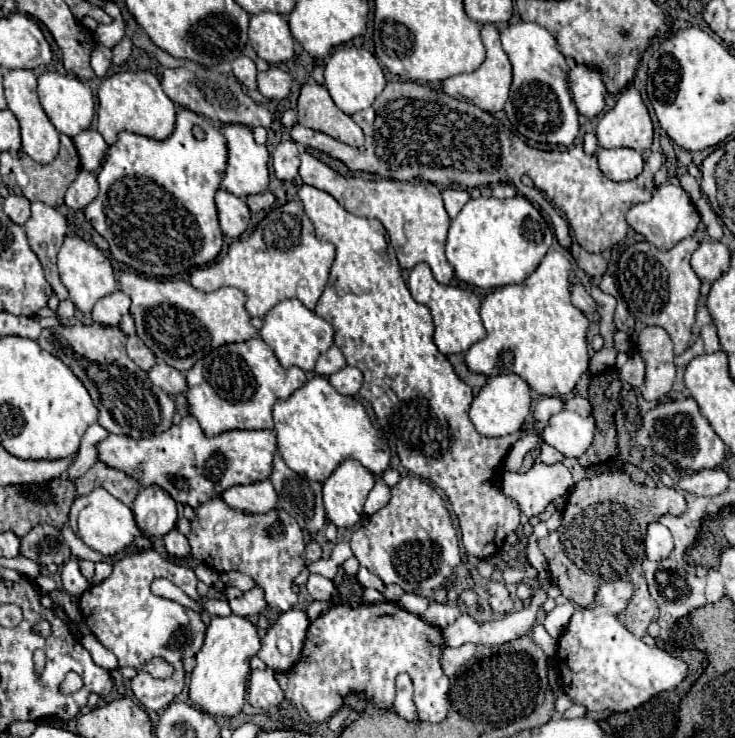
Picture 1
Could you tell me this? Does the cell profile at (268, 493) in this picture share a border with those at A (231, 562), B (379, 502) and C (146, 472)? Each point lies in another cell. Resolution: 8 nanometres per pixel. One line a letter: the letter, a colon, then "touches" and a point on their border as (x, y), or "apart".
A: touches (244, 511)
B: apart
C: touches (243, 484)

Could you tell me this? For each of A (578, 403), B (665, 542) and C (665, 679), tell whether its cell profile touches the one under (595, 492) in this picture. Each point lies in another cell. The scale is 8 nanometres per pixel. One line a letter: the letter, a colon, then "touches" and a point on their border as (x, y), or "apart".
A: apart
B: touches (645, 536)
C: touches (621, 610)

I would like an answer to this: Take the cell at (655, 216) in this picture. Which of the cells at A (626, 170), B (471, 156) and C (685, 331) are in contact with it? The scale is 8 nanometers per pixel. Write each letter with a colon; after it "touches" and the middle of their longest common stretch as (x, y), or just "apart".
A: apart
B: touches (634, 205)
C: touches (668, 249)

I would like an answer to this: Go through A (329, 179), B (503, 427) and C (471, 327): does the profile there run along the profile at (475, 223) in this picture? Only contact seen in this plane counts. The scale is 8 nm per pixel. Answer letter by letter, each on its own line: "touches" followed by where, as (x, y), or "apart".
A: touches (445, 254)
B: apart
C: touches (469, 285)

